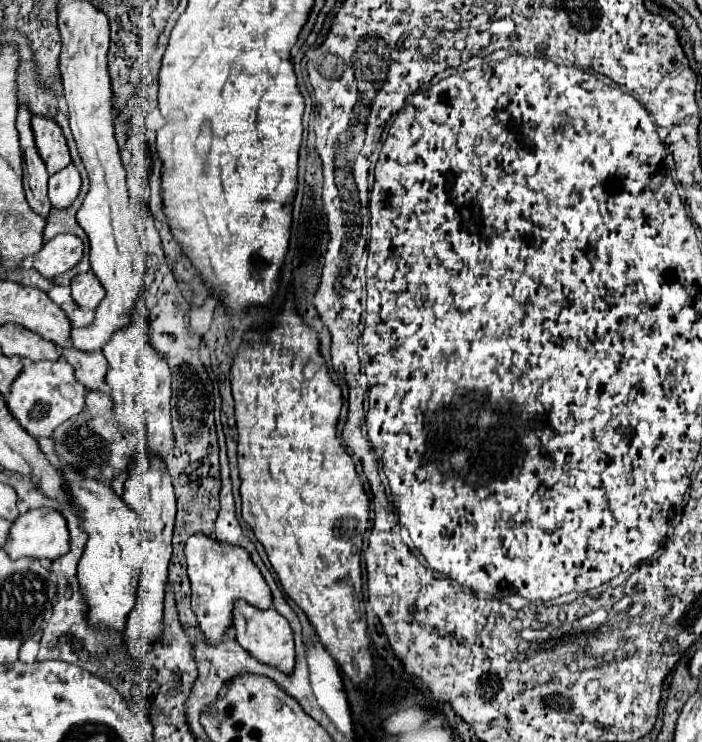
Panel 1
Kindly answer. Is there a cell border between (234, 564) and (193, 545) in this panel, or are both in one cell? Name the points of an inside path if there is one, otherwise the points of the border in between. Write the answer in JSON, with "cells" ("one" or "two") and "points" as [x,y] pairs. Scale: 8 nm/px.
{"cells":"one","points":[[214,556]]}

